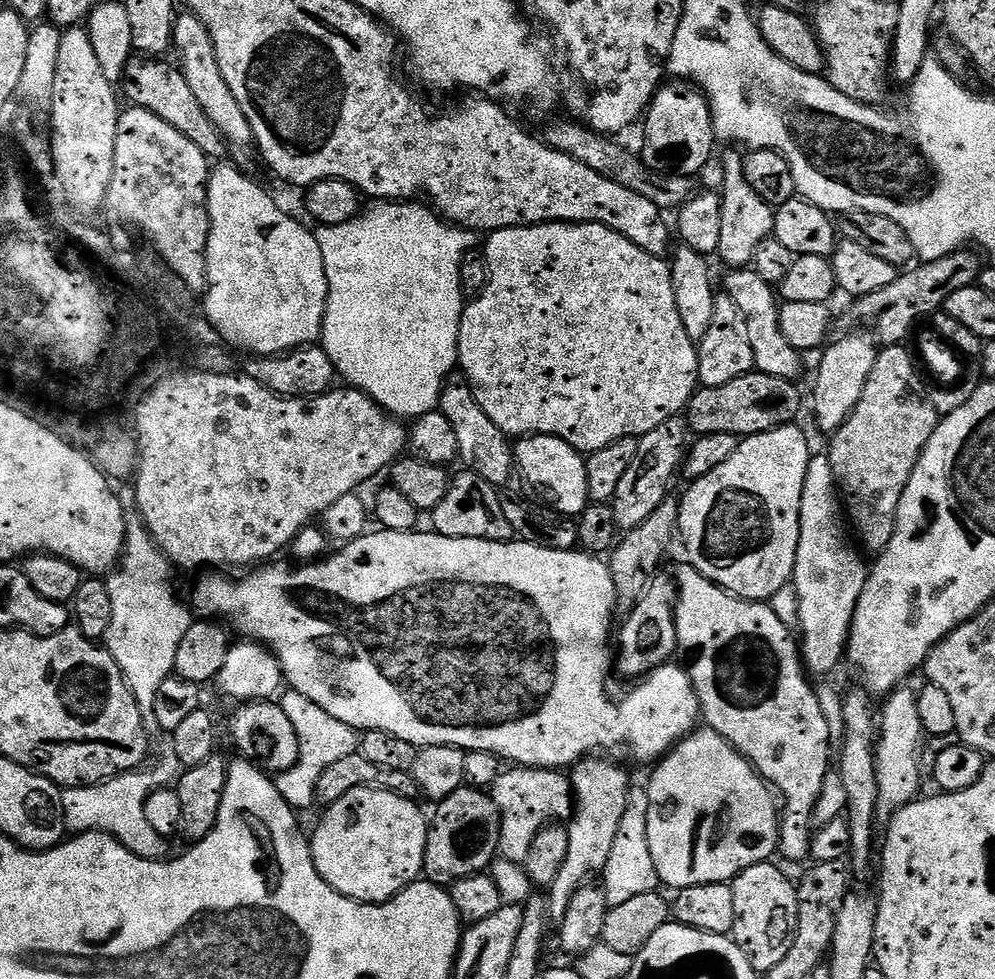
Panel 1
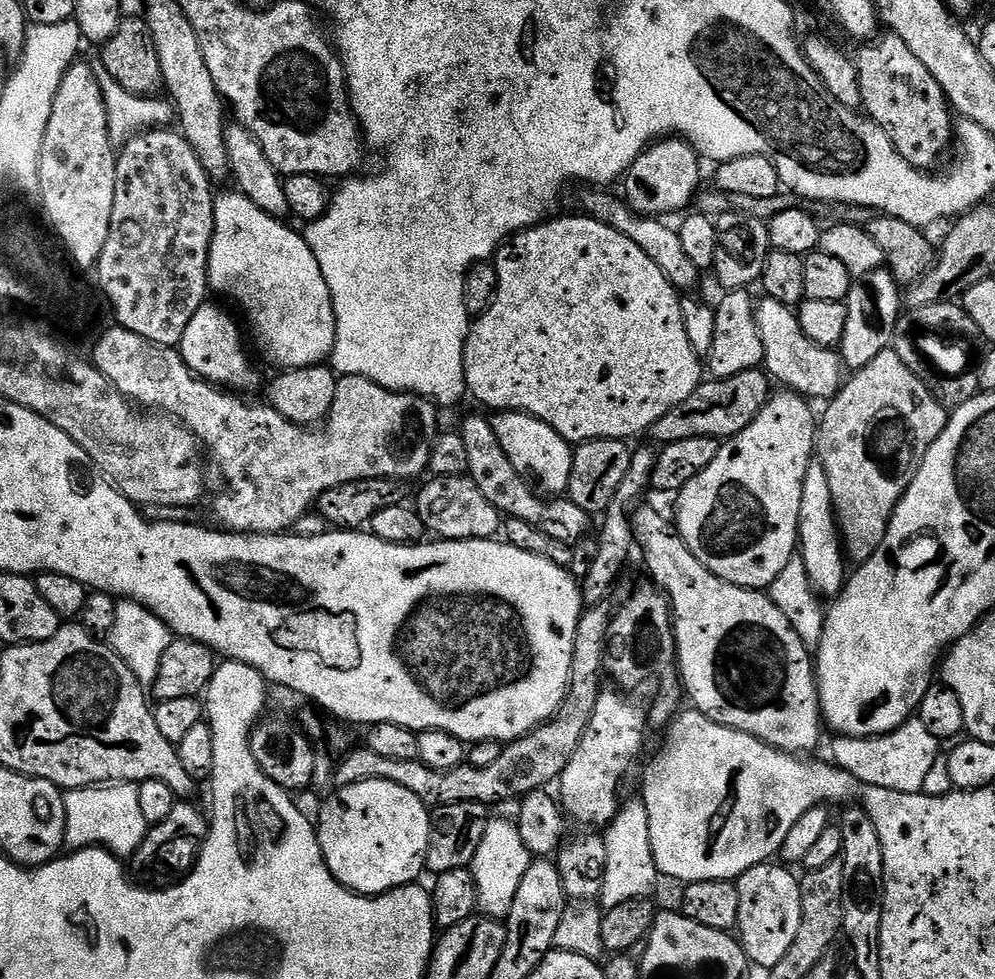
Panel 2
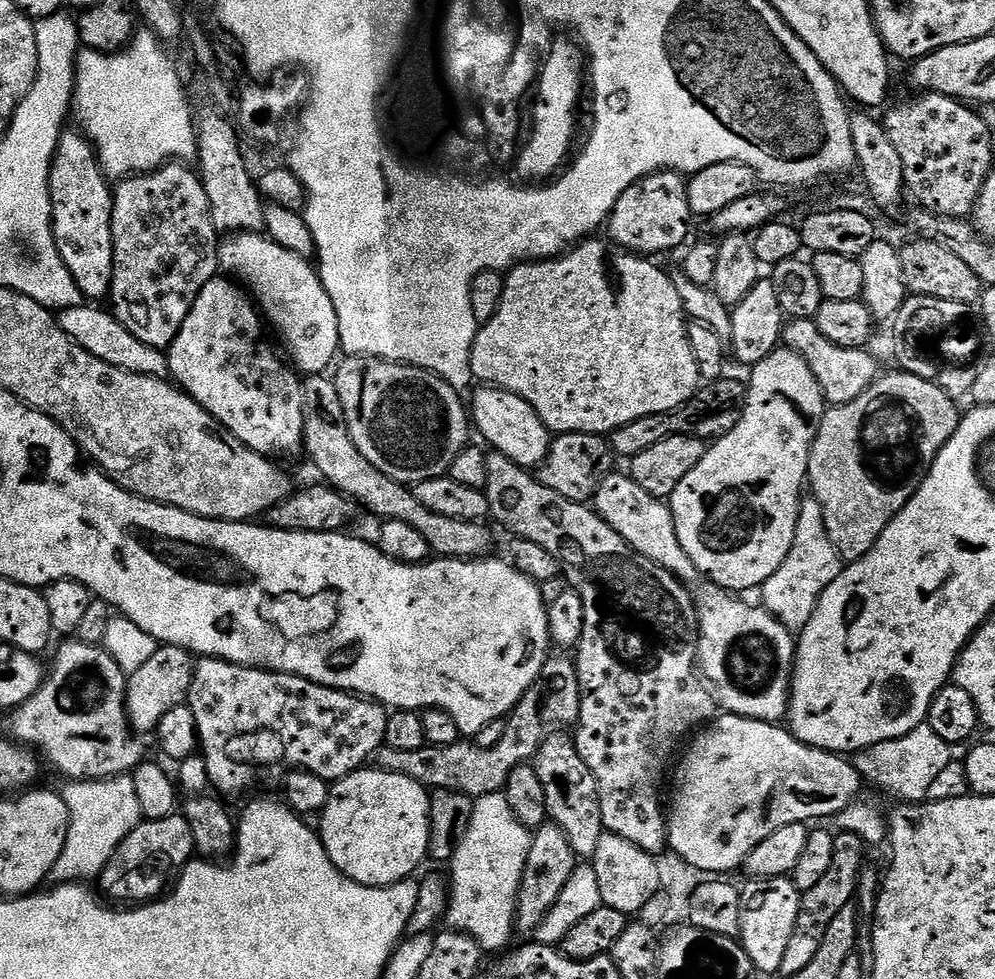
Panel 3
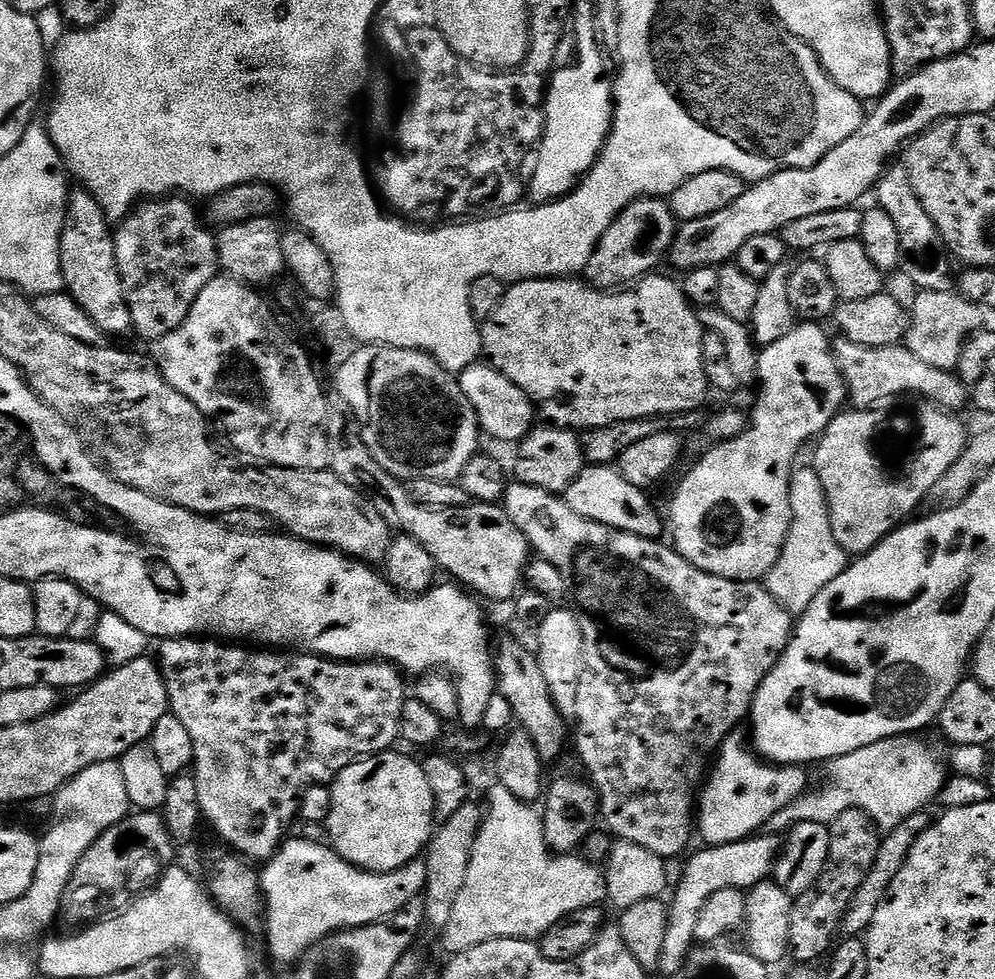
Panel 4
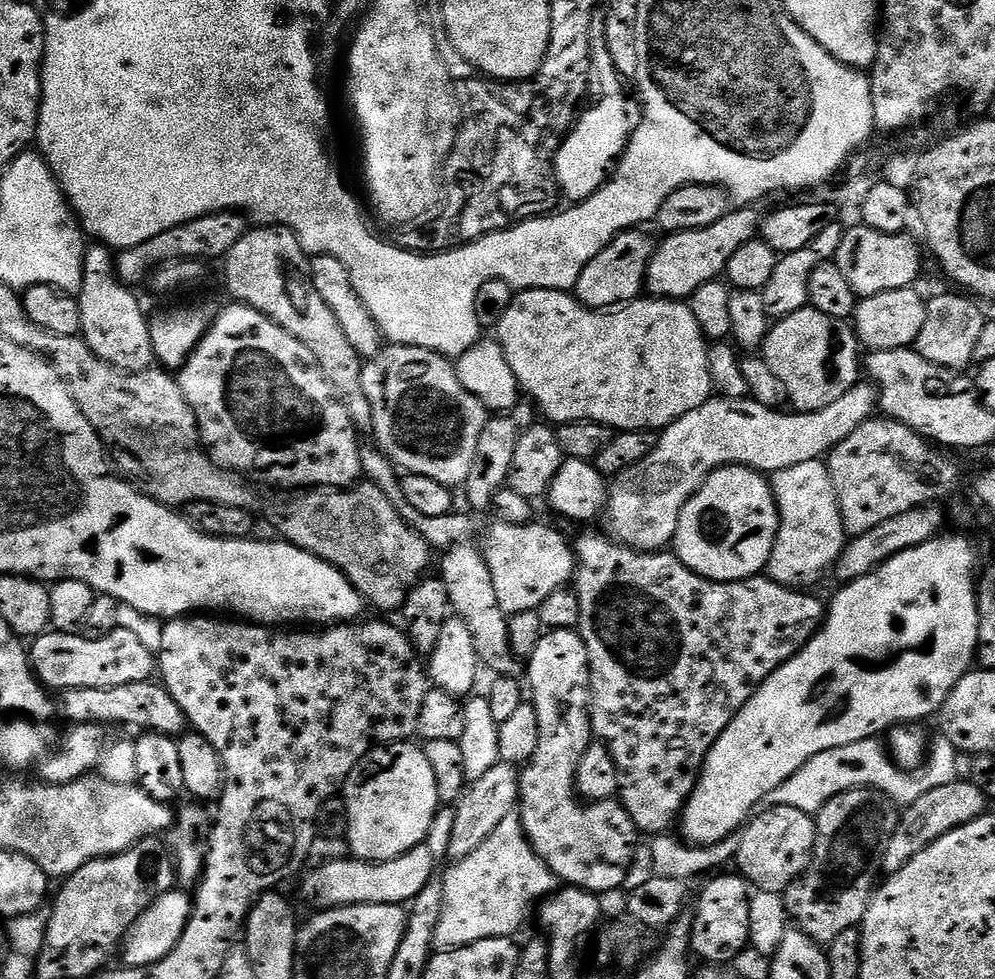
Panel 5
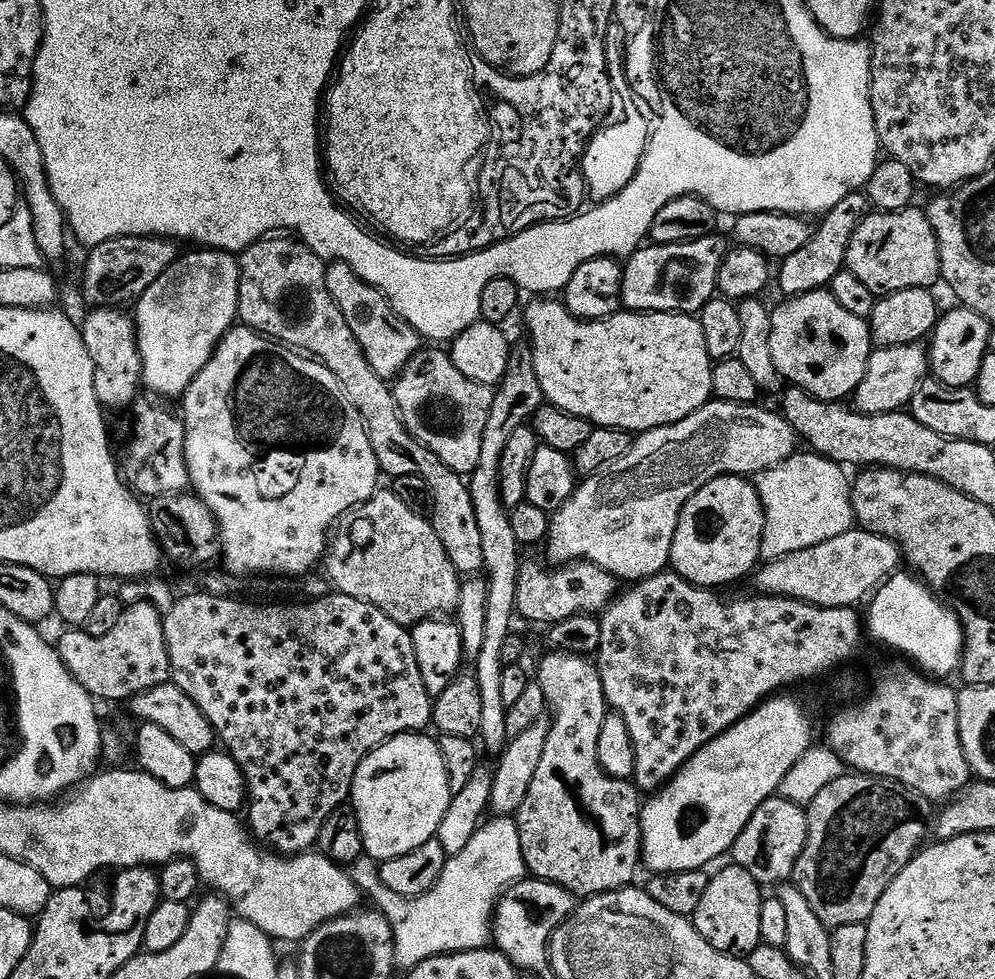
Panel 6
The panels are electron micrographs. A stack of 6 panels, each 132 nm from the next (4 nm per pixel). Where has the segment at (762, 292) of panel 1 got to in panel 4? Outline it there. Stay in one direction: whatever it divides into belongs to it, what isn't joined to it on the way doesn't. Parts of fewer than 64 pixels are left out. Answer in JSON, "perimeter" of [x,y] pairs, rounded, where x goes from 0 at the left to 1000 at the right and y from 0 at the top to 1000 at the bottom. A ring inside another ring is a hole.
{"perimeter":[[[844,345],[839,348],[838,359],[840,371],[844,373],[844,380],[848,383],[850,404],[857,418],[875,417],[885,411],[909,407],[914,402],[921,407],[936,409],[943,416],[954,419],[965,419],[961,417],[974,412],[974,397],[960,379],[943,378],[927,370],[927,366],[915,362],[915,358],[908,350],[879,355],[862,353],[858,349]]]}

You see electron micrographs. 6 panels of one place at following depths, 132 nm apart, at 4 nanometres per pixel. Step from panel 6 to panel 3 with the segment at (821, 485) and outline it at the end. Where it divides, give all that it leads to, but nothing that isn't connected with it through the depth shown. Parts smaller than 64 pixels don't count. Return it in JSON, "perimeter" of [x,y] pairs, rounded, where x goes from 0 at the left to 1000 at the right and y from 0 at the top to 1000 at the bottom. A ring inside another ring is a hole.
{"perimeter":[[[815,509],[805,510],[802,537],[798,537],[798,554],[794,558],[794,566],[790,566],[790,574],[786,574],[786,578],[782,578],[782,582],[778,582],[778,586],[774,586],[774,590],[770,590],[770,594],[764,598],[763,616],[775,629],[782,631],[786,639],[790,639],[797,648],[802,648],[810,639],[810,635],[818,631],[822,611],[826,611],[830,599],[834,599],[834,594],[842,590],[848,579],[850,579],[849,573],[844,571],[842,562],[838,562],[838,554],[834,554],[834,545],[830,545],[830,529],[826,529],[826,517]]]}

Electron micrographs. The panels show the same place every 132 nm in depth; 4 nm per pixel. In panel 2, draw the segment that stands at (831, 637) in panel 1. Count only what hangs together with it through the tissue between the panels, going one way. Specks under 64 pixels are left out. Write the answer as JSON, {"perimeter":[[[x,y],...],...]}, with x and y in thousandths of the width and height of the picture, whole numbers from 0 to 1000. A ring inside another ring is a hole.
{"perimeter":[[[822,472],[813,474],[810,488],[806,492],[802,568],[808,573],[810,586],[814,586],[818,604],[828,611],[843,609],[850,596],[850,561],[844,551],[844,541],[840,537],[840,522],[834,509],[834,491],[830,489],[830,480]]]}

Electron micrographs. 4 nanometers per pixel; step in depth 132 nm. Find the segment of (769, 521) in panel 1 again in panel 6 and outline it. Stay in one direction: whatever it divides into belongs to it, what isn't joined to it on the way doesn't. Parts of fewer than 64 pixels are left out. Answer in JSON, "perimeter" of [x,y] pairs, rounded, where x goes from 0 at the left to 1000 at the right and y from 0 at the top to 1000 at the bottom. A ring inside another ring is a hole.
{"perimeter":[[[834,296],[797,302],[787,308],[789,311],[779,312],[776,315],[776,340],[774,341],[774,359],[778,361],[778,374],[782,374],[785,385],[793,393],[813,400],[822,409],[851,410],[866,390],[872,368],[878,359],[873,328],[861,325],[848,314],[842,313]],[[723,486],[718,488],[689,517],[683,526],[681,541],[677,545],[674,579],[685,590],[703,601],[727,602],[727,597],[736,597],[755,585],[765,575],[766,550],[768,549],[768,518],[759,493],[747,486]]]}

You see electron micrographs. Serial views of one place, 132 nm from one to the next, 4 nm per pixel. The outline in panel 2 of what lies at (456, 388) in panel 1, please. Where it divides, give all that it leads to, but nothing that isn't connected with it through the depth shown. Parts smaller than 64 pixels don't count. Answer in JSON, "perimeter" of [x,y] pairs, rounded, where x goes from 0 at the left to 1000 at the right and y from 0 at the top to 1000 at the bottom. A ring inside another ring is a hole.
{"perimeter":[[[470,425],[460,434],[464,451],[468,451],[468,472],[470,473],[469,485],[488,505],[488,509],[508,528],[516,527],[525,529],[525,533],[533,533],[545,545],[553,545],[553,550],[561,550],[566,556],[579,556],[588,551],[591,538],[594,537],[596,528],[585,517],[577,517],[577,513],[570,509],[544,509],[537,502],[534,494],[513,476],[513,468],[509,468],[509,460],[501,456],[501,443],[496,443],[493,428],[486,425]]]}

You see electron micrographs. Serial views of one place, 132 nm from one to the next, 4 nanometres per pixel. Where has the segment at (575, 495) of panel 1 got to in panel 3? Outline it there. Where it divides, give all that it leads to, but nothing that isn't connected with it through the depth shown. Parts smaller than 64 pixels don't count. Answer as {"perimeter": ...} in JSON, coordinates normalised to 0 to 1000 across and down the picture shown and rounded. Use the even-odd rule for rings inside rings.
{"perimeter":[[[497,394],[479,395],[479,400],[472,409],[472,429],[482,440],[485,453],[491,459],[504,462],[513,472],[528,480],[538,479],[549,468],[553,453],[553,439],[541,427],[541,423],[521,402],[511,400],[508,396]]]}

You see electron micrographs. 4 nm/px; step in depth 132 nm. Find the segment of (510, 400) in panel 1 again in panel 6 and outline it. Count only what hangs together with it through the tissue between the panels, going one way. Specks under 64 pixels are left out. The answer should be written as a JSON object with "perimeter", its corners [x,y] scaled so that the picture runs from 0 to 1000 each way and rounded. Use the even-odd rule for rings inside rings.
{"perimeter":[[[539,304],[531,316],[528,314],[527,331],[535,342],[533,354],[537,362],[537,378],[541,382],[541,390],[547,399],[547,407],[550,412],[564,417],[567,421],[577,423],[581,427],[589,427],[600,437],[623,437],[626,441],[646,443],[673,435],[677,431],[685,431],[685,427],[693,427],[707,413],[717,408],[716,402],[716,374],[717,368],[710,358],[710,341],[706,341],[706,333],[698,322],[685,319],[633,319],[624,317],[617,323],[610,323],[608,327],[582,327],[575,323],[570,313],[559,304]]]}

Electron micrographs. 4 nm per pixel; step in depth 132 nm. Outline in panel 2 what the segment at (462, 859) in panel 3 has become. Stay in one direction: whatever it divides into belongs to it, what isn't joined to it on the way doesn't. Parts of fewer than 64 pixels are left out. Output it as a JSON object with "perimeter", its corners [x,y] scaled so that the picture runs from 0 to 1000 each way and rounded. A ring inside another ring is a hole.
{"perimeter":[[[511,836],[491,837],[488,852],[484,852],[484,861],[480,863],[480,872],[476,872],[472,884],[476,901],[480,905],[481,931],[485,935],[495,938],[510,937],[513,925],[517,921],[517,913],[525,902],[525,893],[529,893],[532,882],[533,871],[529,868],[529,860],[525,860],[525,852],[521,852],[518,841]]]}

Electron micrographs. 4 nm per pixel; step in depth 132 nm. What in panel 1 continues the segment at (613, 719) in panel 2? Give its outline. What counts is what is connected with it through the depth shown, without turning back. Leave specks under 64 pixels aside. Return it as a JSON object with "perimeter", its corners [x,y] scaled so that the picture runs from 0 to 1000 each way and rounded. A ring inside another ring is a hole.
{"perimeter":[[[660,586],[655,589],[653,599],[645,607],[645,611],[637,619],[637,623],[629,630],[626,630],[625,636],[621,641],[621,654],[623,650],[623,666],[618,667],[617,682],[620,687],[624,686],[627,691],[639,691],[635,693],[646,693],[659,682],[672,677],[681,666],[681,648],[679,647],[679,614],[681,606],[679,604],[678,591],[671,592],[666,586]],[[588,774],[574,785],[575,789],[575,839],[569,845],[573,856],[573,868],[569,868],[569,880],[561,889],[561,897],[550,908],[551,935],[562,942],[573,925],[573,917],[586,903],[592,902],[598,893],[606,892],[611,885],[613,868],[617,868],[617,856],[621,856],[621,844],[631,822],[631,789],[615,774]]]}

